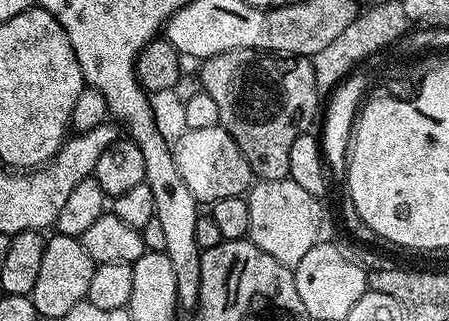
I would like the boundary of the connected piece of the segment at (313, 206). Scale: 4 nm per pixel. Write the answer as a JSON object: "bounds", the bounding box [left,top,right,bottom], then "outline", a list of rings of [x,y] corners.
{"bounds":[245,178,323,266],"outline":[[[290,178],[285,180],[259,180],[246,193],[245,199],[249,206],[249,239],[254,242],[265,254],[277,258],[277,262],[294,266],[313,250],[315,244],[320,243],[319,231],[323,228],[323,208],[320,197],[308,194],[302,186],[297,186]]]}

